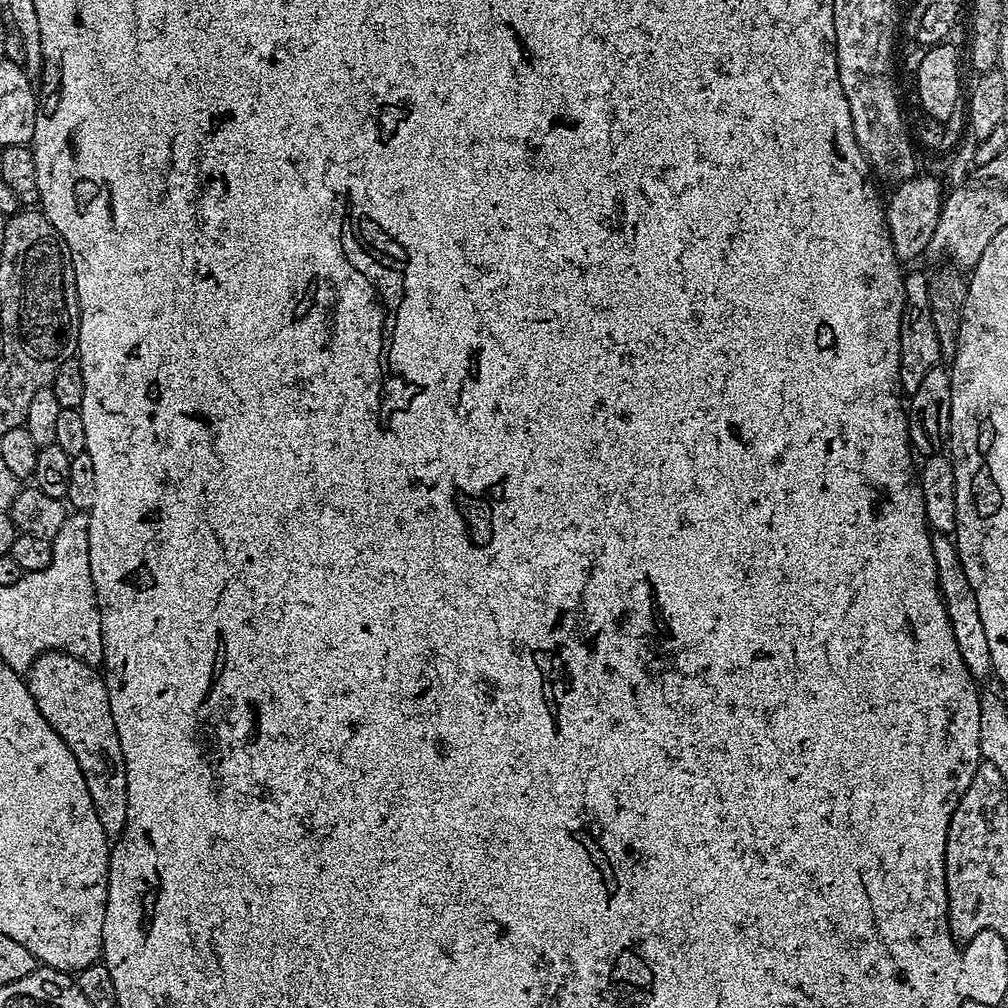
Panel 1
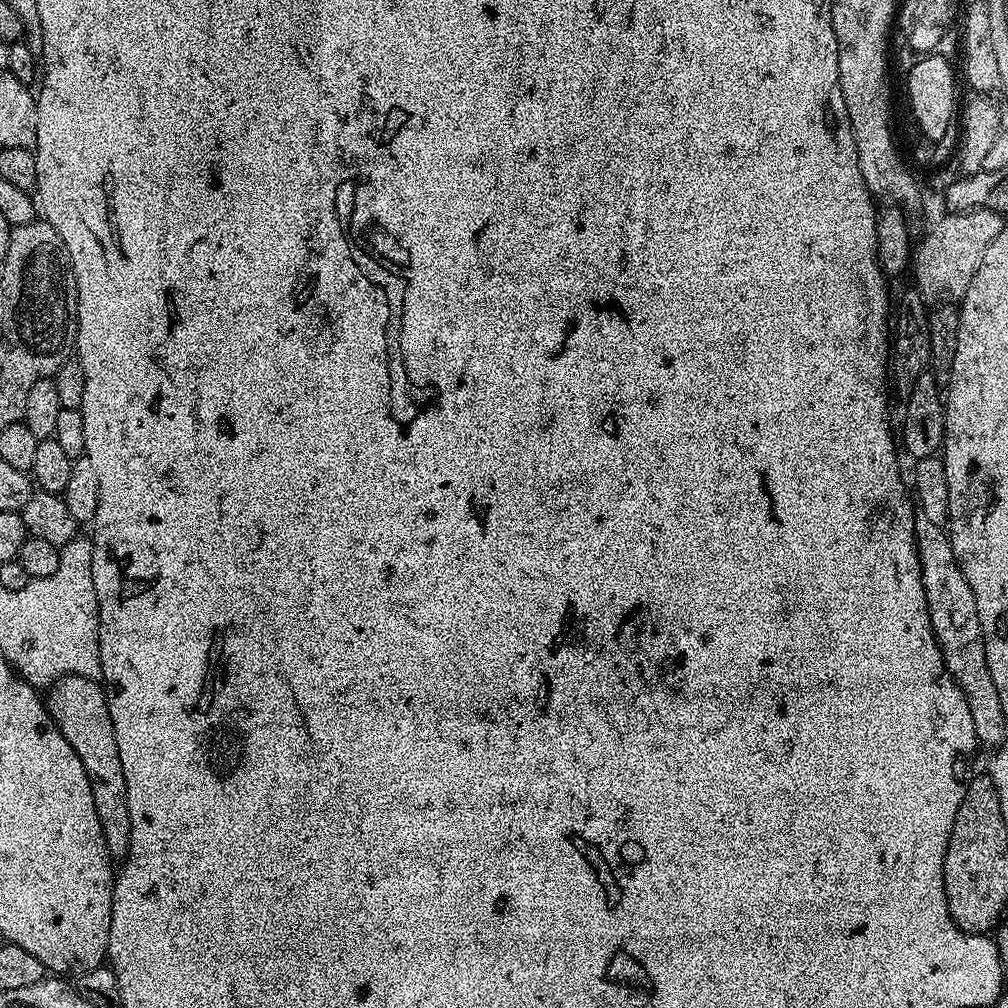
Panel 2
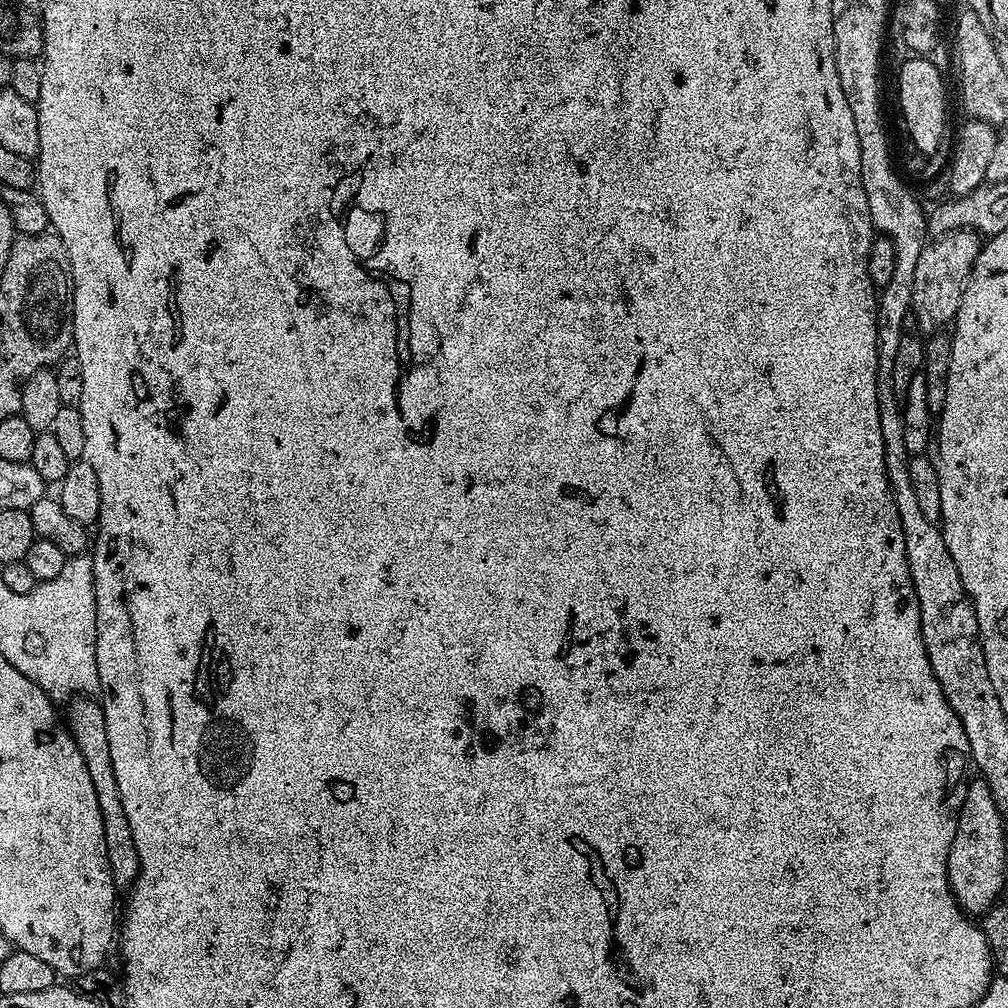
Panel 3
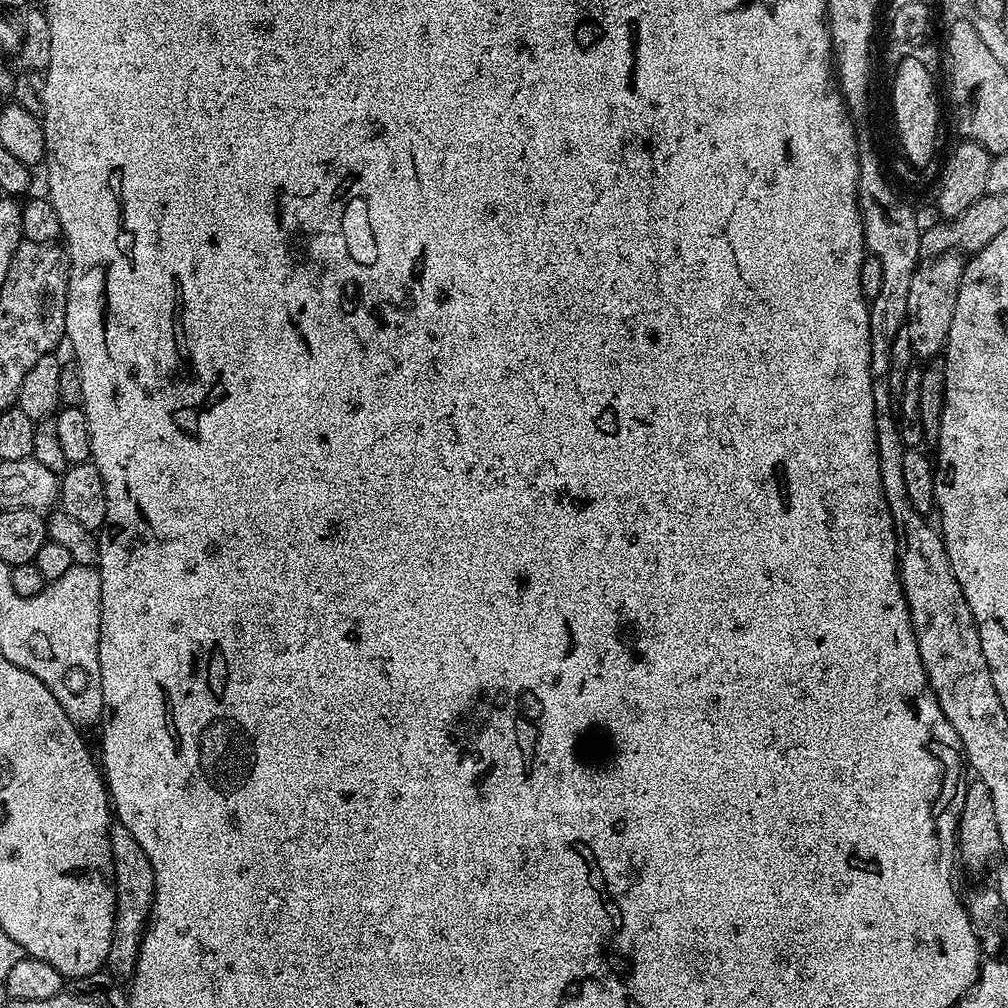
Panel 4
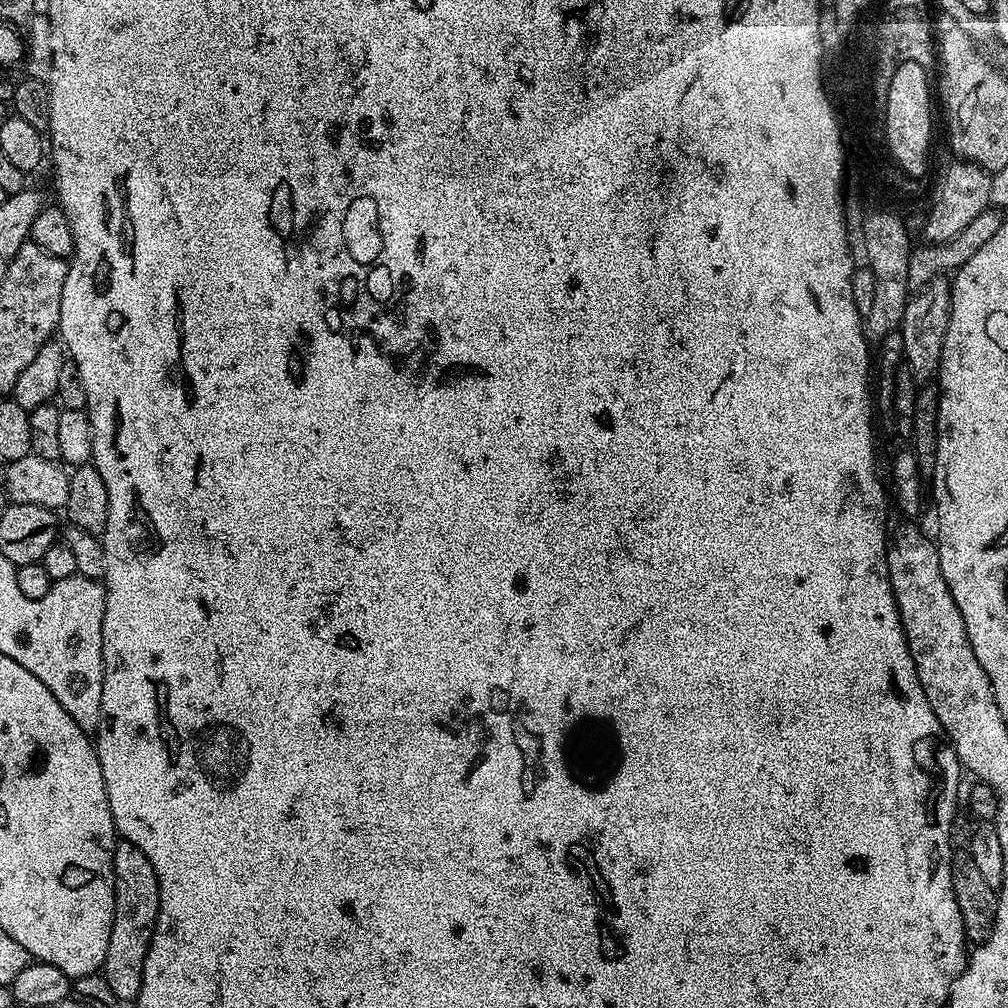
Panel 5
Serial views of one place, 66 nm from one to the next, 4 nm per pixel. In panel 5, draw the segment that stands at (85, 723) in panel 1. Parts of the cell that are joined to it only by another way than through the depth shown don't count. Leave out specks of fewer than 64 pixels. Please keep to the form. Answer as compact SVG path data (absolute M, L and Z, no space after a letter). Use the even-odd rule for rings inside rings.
M121 839L112 855L114 886L114 922L110 930L110 946L106 946L106 958L102 974L110 982L110 990L118 994L122 1002L135 1001L138 990L142 990L142 970L146 954L150 950L152 932L156 929L156 919L160 913L160 883L150 858L138 850L130 841Z

